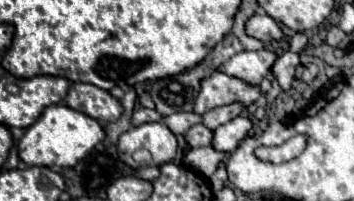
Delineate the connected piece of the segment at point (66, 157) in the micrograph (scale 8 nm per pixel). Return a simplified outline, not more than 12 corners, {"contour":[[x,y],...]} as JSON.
{"contour":[[50,105],[26,129],[26,165],[74,167],[104,127],[66,105]]}

